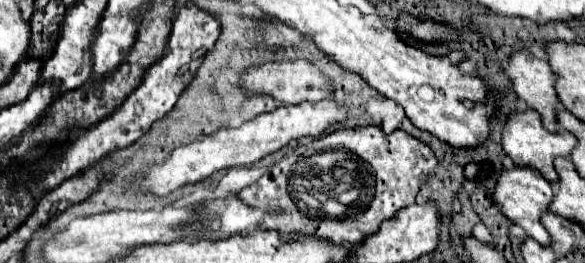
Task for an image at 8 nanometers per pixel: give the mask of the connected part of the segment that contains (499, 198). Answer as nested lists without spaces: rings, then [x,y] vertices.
[[[515,166],[513,170],[503,170],[497,180],[495,192],[493,192],[493,204],[501,206],[501,212],[513,224],[519,224],[525,230],[525,234],[535,238],[539,244],[551,242],[547,230],[539,222],[539,218],[547,210],[547,204],[551,202],[551,198],[553,198],[553,188],[547,180],[543,180],[541,172],[535,172],[533,168],[519,168],[519,166]]]

